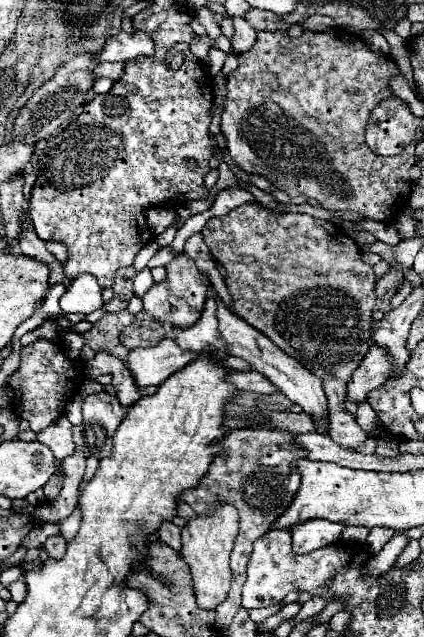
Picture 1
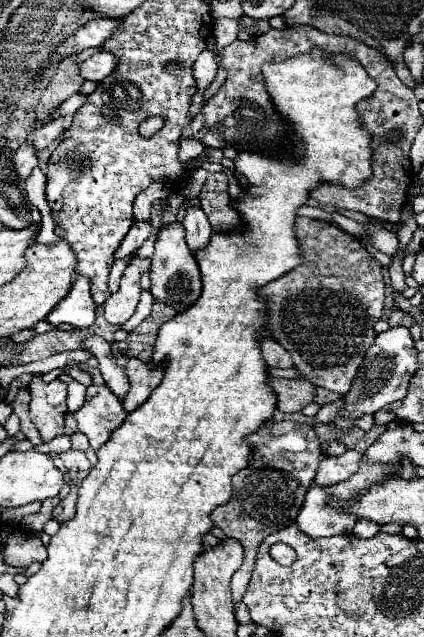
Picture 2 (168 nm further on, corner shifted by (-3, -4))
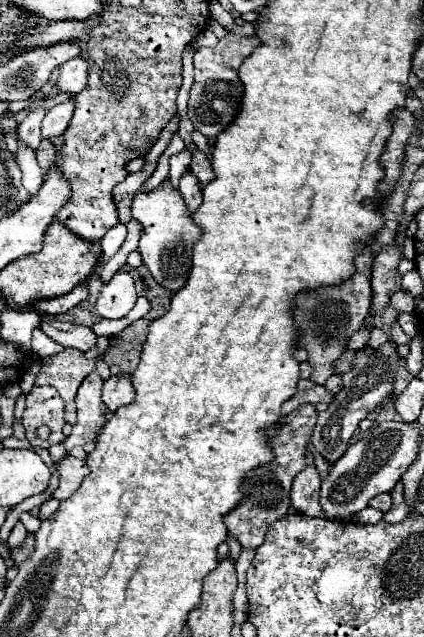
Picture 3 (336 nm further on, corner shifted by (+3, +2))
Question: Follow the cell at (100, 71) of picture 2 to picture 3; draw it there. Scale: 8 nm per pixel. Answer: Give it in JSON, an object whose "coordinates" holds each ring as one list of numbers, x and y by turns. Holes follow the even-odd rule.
{"coordinates":[[76,57,60,67,60,75,56,79,56,89,60,93,68,93,68,95,76,97,76,93,80,93,84,89,86,79,88,79,88,65,82,57]]}

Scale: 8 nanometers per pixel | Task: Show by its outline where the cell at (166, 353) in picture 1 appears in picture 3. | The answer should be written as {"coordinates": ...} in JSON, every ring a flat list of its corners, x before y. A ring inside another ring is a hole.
{"coordinates":[[130,375,110,377,102,389,102,401,110,413,114,413,122,405,132,403,134,401,134,387,130,383]]}

